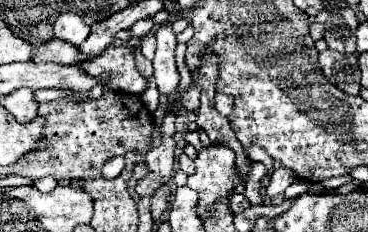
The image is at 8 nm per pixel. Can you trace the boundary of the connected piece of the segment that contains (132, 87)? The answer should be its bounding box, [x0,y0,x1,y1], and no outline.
[80,46,146,95]

